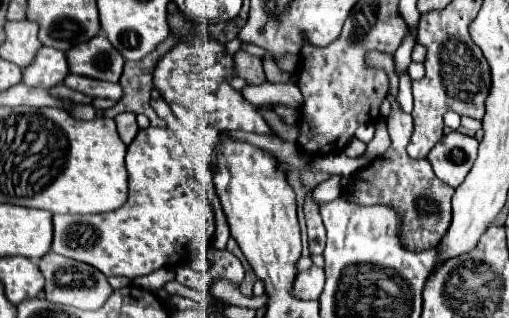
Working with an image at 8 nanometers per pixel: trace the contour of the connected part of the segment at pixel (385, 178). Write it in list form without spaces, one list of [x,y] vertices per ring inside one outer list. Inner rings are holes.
[[[371,51],[369,53],[369,63],[381,67],[387,71],[389,79],[391,79],[391,89],[387,99],[393,105],[393,111],[389,115],[389,137],[391,137],[391,145],[389,149],[373,159],[361,173],[357,173],[357,191],[353,195],[347,195],[345,199],[353,201],[353,203],[363,203],[363,205],[393,205],[395,209],[399,209],[405,225],[403,225],[403,235],[401,241],[405,243],[407,249],[411,251],[423,251],[425,247],[435,247],[439,243],[439,239],[443,239],[445,231],[449,229],[451,223],[451,197],[453,197],[453,187],[449,187],[447,183],[439,181],[431,169],[431,163],[427,159],[411,159],[405,151],[407,143],[409,143],[409,135],[413,133],[413,119],[407,113],[399,111],[399,105],[395,101],[397,97],[397,85],[399,85],[399,77],[393,71],[393,55],[387,53],[377,53]]]

